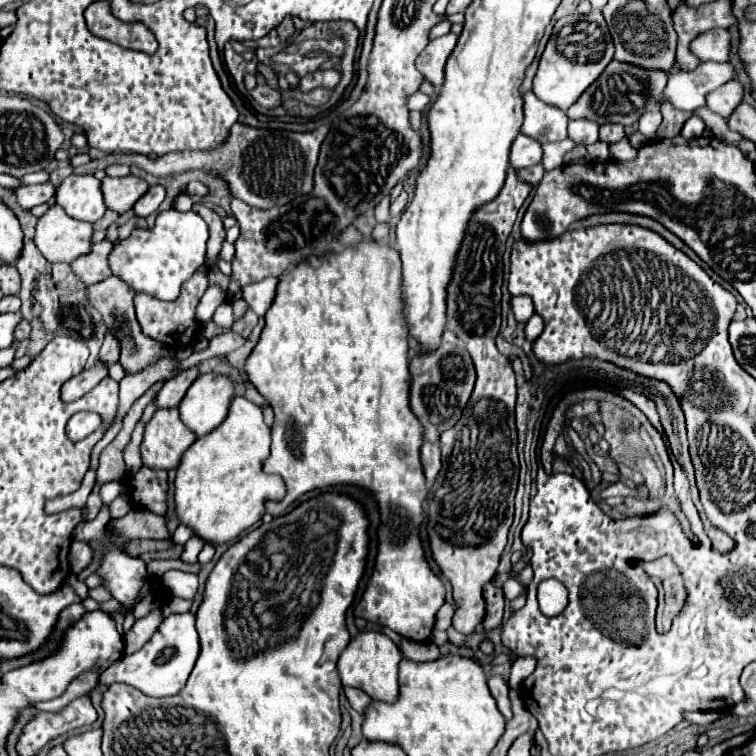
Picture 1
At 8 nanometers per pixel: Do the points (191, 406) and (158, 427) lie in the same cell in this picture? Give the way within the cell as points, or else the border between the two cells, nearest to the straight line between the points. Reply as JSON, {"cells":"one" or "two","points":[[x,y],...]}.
{"cells":"two","points":[[179,407],[181,420],[185,423],[185,426],[188,426],[198,437]]}

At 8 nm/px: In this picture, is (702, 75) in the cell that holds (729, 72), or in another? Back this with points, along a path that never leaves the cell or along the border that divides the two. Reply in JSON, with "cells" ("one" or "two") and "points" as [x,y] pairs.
{"cells":"one","points":[[714,71]]}

